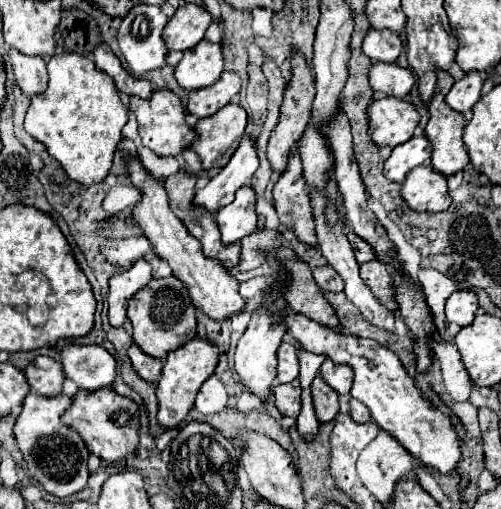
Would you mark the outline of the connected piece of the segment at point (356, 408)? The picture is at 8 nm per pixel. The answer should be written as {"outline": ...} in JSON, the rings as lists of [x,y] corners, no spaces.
{"outline":[[[352,400],[352,402],[350,402],[350,414],[352,414],[352,418],[354,418],[356,422],[362,422],[362,424],[366,424],[366,422],[372,420],[370,410],[368,410],[362,402],[358,402],[358,400]]]}

